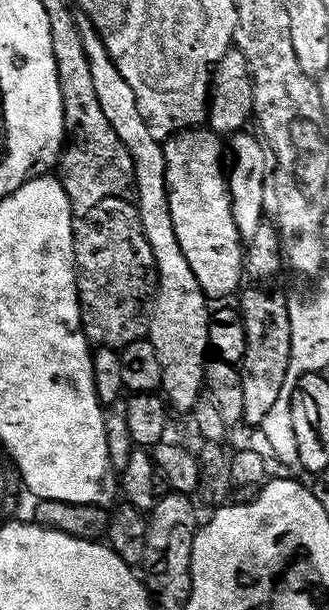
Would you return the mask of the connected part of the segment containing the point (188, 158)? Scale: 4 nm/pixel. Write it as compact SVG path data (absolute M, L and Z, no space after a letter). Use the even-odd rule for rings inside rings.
M195 128L172 136L162 147L167 202L178 244L205 296L226 298L243 283L245 251L228 194L223 139L211 129Z

